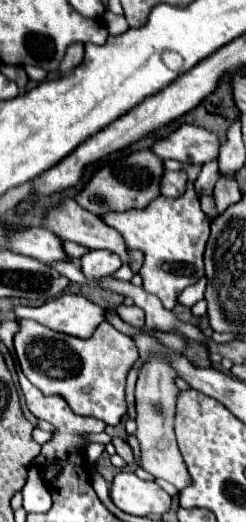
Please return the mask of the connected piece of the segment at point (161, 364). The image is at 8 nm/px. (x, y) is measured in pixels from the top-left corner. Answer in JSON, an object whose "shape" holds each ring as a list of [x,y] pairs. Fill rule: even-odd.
{"shape":[[[149,359],[137,379],[135,387],[135,407],[137,407],[137,435],[139,435],[139,445],[141,445],[141,455],[139,455],[139,467],[149,471],[157,479],[165,479],[177,489],[187,487],[189,475],[185,469],[185,463],[179,455],[177,441],[175,441],[175,431],[173,431],[173,421],[175,421],[175,397],[179,389],[173,383],[175,371],[169,367],[167,359]]]}

